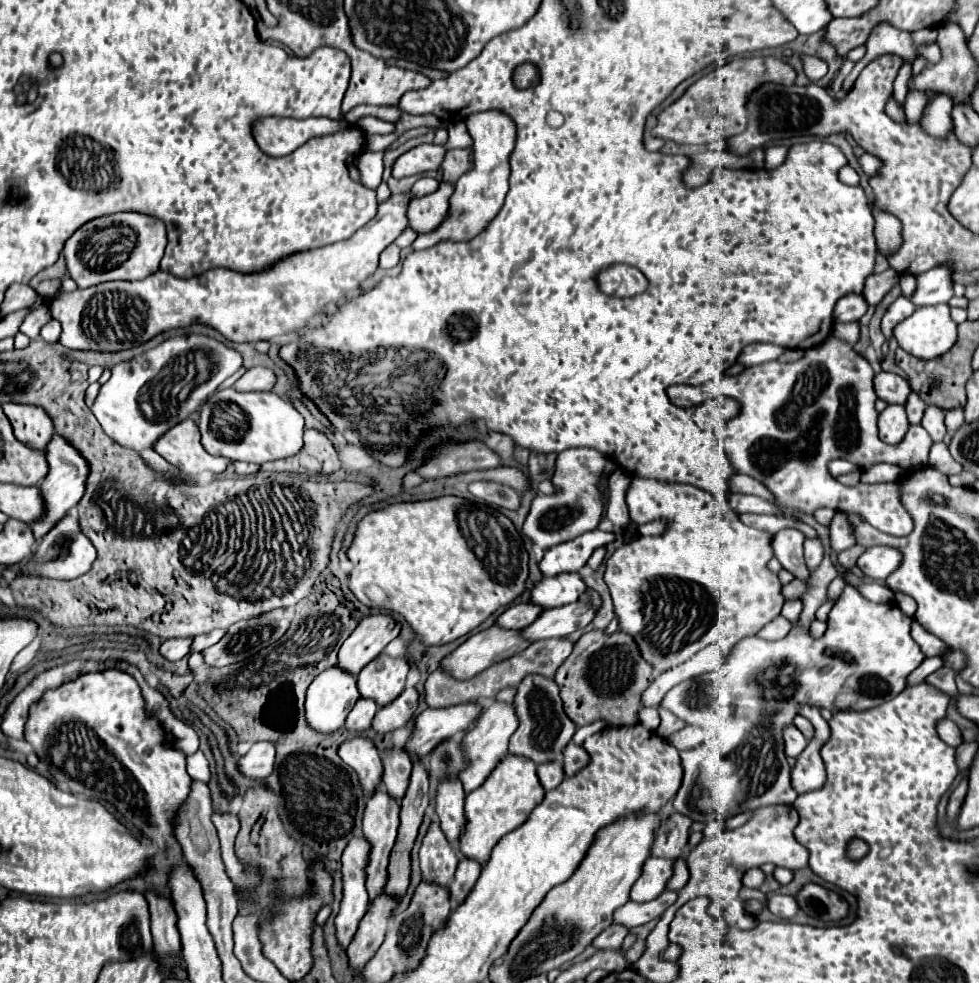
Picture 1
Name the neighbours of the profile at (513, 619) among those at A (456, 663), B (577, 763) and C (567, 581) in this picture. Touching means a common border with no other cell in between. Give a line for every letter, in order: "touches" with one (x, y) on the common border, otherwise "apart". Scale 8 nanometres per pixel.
A: touches (508, 628)
B: apart
C: touches (536, 605)

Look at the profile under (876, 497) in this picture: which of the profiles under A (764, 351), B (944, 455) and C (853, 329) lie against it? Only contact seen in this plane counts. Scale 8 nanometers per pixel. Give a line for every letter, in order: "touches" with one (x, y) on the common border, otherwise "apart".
A: touches (762, 362)
B: touches (929, 453)
C: touches (841, 340)

